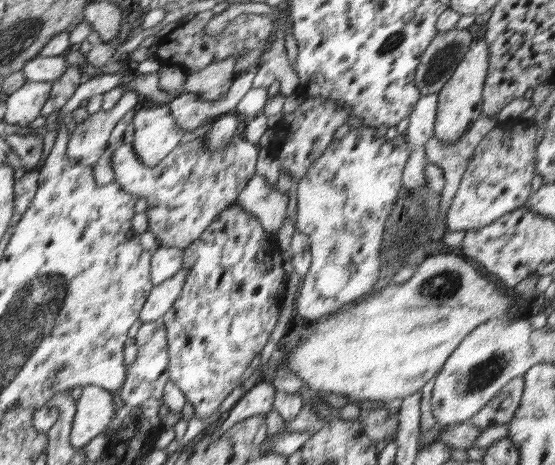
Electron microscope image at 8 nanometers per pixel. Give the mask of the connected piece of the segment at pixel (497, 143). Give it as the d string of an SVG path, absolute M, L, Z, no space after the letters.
M497 125L477 144L462 175L457 193L450 203L445 221L447 230L480 229L528 201L535 167L537 127L531 125Z

